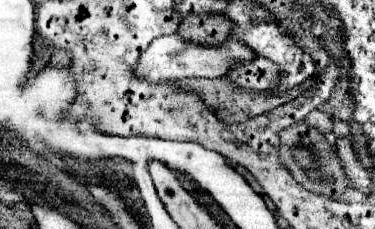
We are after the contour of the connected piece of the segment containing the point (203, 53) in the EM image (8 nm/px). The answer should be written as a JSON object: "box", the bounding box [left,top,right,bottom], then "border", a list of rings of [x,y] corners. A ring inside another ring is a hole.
{"box":[134,34,254,82],"border":[[[178,34],[160,36],[156,38],[138,58],[138,64],[134,66],[136,76],[144,76],[148,82],[160,82],[160,80],[182,80],[182,78],[220,78],[224,76],[234,62],[248,62],[254,58],[254,52],[246,48],[242,42],[228,38],[224,46],[198,46],[182,40]]]}

